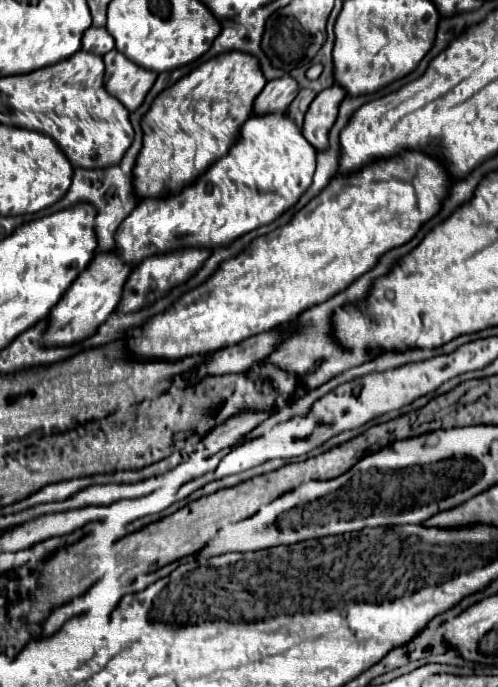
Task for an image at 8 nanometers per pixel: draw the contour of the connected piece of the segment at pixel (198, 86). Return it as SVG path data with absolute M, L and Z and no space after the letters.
M231 51L219 57L213 57L193 69L187 77L179 79L173 87L157 95L151 109L143 117L143 149L137 157L133 169L133 193L137 199L145 197L163 197L175 189L181 193L187 185L193 185L215 161L229 153L229 149L239 141L243 123L251 117L253 101L265 87L265 77L259 69L259 63L253 55Z

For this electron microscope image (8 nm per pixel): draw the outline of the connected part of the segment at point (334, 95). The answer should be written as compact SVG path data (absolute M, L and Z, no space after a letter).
M333 85L321 91L309 105L309 111L305 113L301 131L303 131L303 137L317 151L329 149L329 129L333 127L333 121L337 117L337 105L343 101L343 97L345 97L345 91L339 85Z

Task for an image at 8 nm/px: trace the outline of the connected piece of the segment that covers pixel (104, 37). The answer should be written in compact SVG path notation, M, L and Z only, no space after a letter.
M89 27L83 35L83 51L87 53L95 53L99 57L103 57L105 53L109 53L111 49L115 49L115 41L113 37L107 33L105 27L101 29L93 29Z

